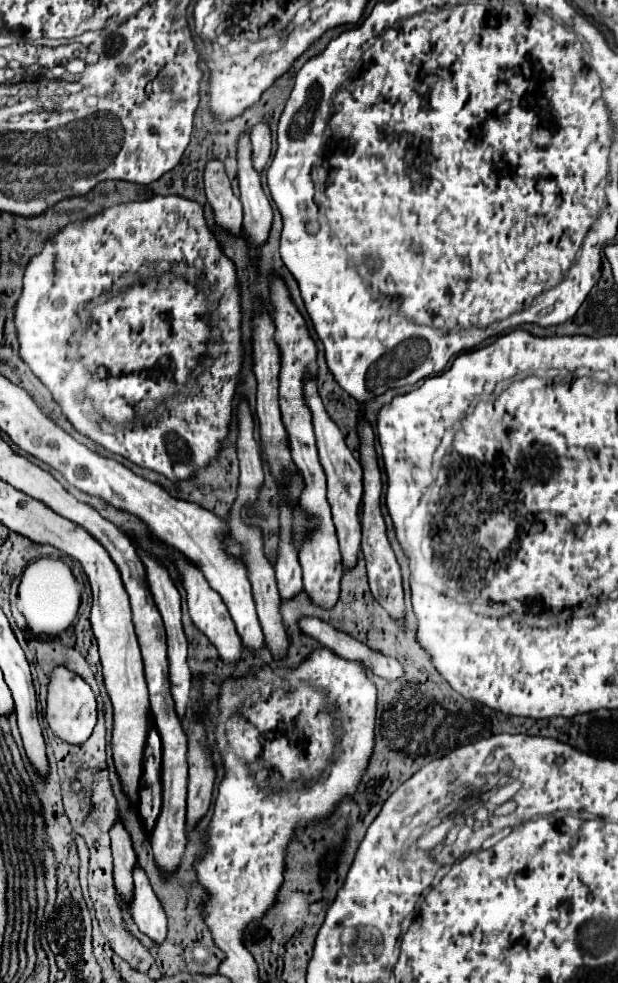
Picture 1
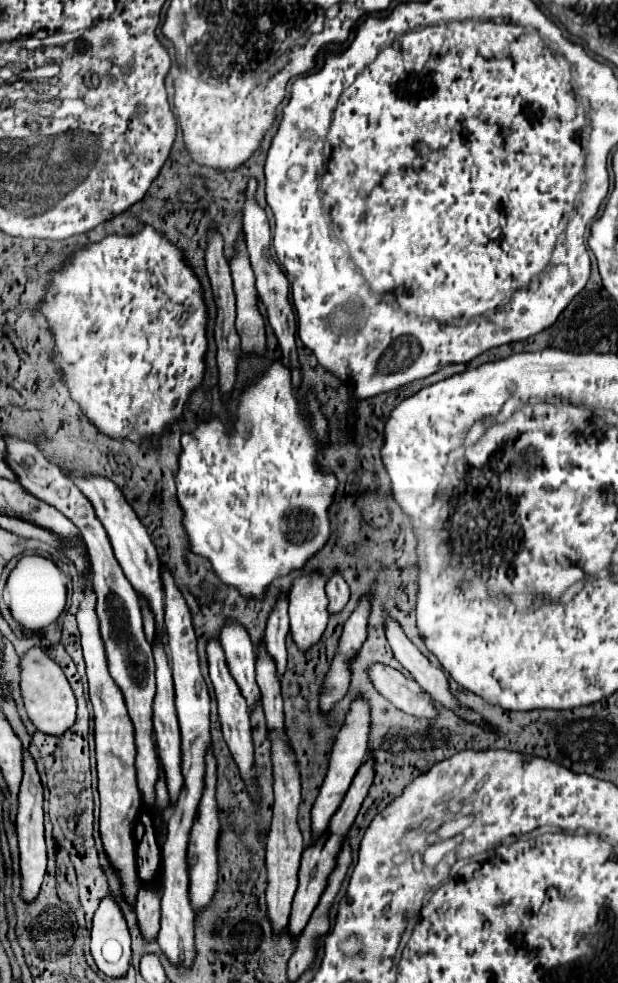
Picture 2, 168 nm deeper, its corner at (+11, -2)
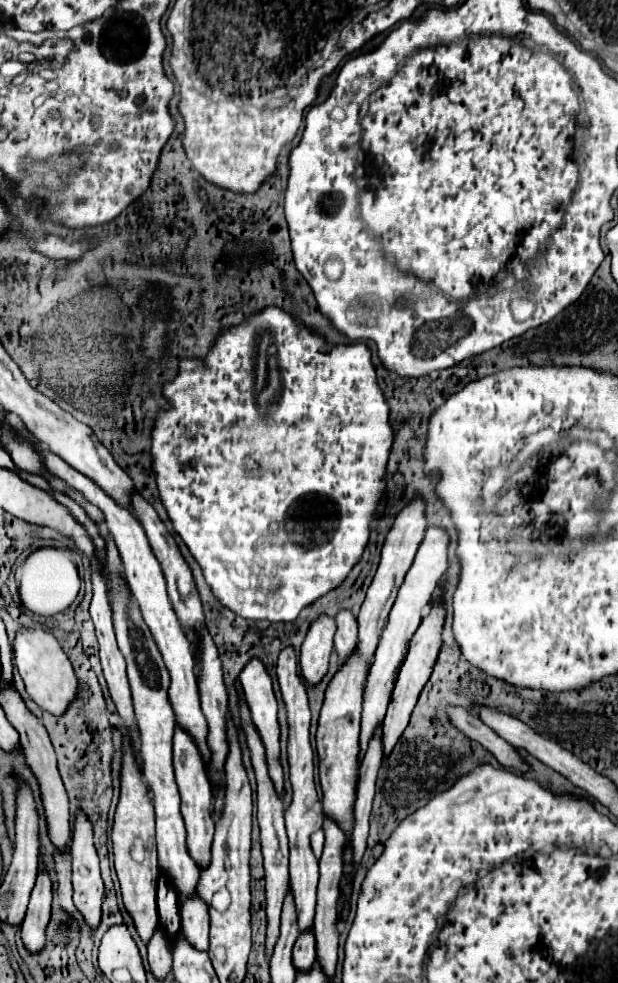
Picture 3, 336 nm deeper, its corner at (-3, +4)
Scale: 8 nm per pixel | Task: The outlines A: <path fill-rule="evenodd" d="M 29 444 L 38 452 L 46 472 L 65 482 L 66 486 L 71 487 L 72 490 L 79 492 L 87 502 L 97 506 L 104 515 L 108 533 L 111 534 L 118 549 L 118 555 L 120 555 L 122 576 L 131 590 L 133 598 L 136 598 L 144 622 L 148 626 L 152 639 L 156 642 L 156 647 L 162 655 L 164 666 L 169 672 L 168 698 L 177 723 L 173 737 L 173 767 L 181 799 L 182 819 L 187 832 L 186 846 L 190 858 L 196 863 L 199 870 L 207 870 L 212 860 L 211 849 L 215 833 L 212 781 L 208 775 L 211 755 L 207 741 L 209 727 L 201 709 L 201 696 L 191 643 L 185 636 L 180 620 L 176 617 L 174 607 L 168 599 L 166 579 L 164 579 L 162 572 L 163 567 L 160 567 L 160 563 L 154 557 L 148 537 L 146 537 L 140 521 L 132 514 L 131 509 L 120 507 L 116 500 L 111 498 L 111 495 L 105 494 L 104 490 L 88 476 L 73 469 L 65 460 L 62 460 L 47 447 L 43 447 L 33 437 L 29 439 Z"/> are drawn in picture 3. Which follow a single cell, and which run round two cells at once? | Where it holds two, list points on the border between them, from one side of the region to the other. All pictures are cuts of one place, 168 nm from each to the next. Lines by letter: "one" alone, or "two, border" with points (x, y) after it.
A: two, border (177, 727), (179, 726), (190, 736), (207, 770)

